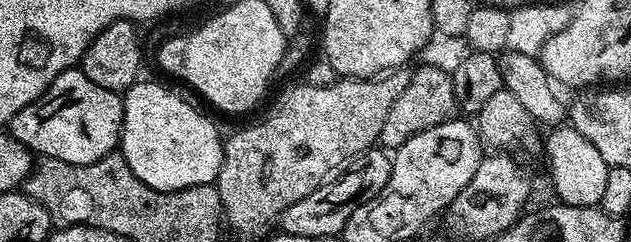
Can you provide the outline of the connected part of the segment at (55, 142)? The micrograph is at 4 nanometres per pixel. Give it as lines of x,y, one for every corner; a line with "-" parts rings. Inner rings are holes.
79,67
63,69
50,86
31,100
29,107
21,107
17,116
18,125
18,134
27,137
28,146
33,148
39,157
61,159
74,165
88,165
116,152
123,132
123,98
120,94
99,87
87,79

